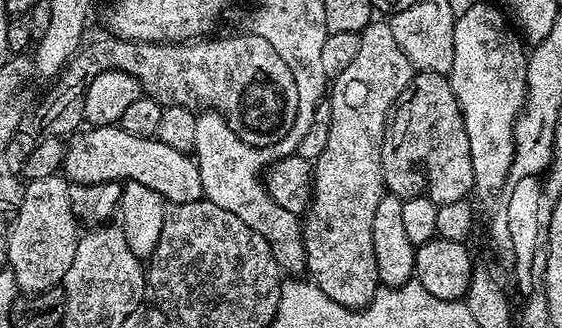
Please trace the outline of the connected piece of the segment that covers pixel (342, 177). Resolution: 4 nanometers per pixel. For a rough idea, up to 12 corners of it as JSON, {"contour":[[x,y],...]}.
{"contour":[[389,21],[328,90],[302,223],[309,281],[349,310],[380,289],[382,141],[416,71]]}

